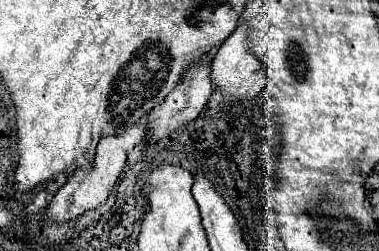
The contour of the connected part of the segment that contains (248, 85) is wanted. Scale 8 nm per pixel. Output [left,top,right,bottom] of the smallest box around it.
[211,20,267,102]

